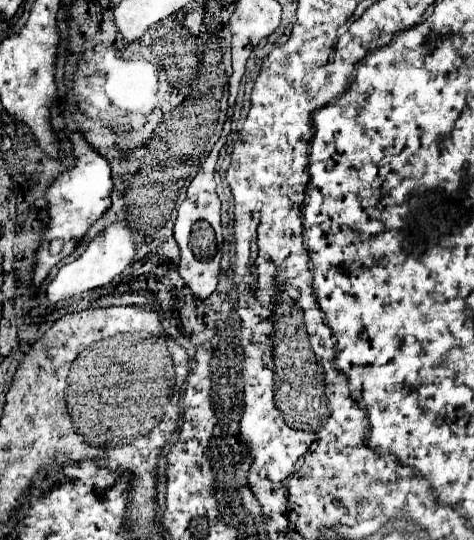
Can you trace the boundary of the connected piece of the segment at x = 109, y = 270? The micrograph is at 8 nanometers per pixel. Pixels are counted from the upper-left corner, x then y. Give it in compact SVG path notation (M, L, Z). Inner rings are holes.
M126 221L110 223L102 233L98 233L94 239L90 239L84 253L78 259L74 259L72 263L58 269L56 277L46 287L46 295L48 295L50 303L56 303L60 299L68 299L72 295L78 295L78 293L84 293L84 291L90 291L90 289L96 289L102 285L108 285L128 265L132 265L134 253L136 253L136 243L134 243L134 237L132 237L128 223Z

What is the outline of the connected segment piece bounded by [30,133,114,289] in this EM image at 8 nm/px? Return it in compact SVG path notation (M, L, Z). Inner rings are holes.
M74 133L70 137L74 147L74 167L62 171L46 189L46 201L48 201L48 223L44 229L44 241L34 253L34 269L30 277L30 287L38 289L44 277L50 273L50 269L64 257L68 257L78 241L84 237L88 227L110 207L110 191L112 191L112 179L110 179L110 165L106 165L106 159L102 159L84 139L80 133ZM54 239L62 239L62 251L58 255L48 253L48 243Z

